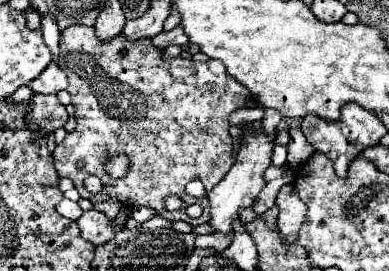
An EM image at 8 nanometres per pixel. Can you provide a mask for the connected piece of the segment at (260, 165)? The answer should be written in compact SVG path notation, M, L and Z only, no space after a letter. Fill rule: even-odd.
M247 125L243 127L243 137L241 137L241 147L237 153L237 159L233 163L233 167L229 169L229 173L223 177L223 181L209 191L209 203L211 203L211 225L215 227L215 231L221 233L231 233L231 221L239 217L241 207L253 207L253 201L257 199L257 193L265 187L265 179L263 173L265 169L271 165L271 155L273 155L273 147L275 141L263 131L263 129L247 129Z

